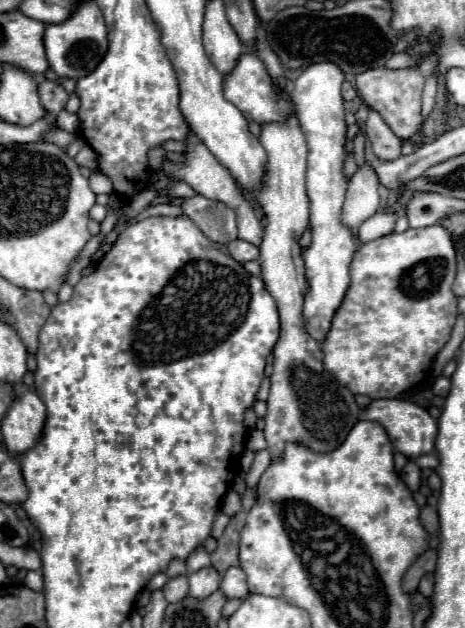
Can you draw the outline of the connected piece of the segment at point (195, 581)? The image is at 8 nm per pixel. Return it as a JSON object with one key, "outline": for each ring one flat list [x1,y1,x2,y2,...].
{"outline":[[213,566,201,568,193,574,189,574,189,596,193,598,207,598,211,592,219,588,221,576]]}

